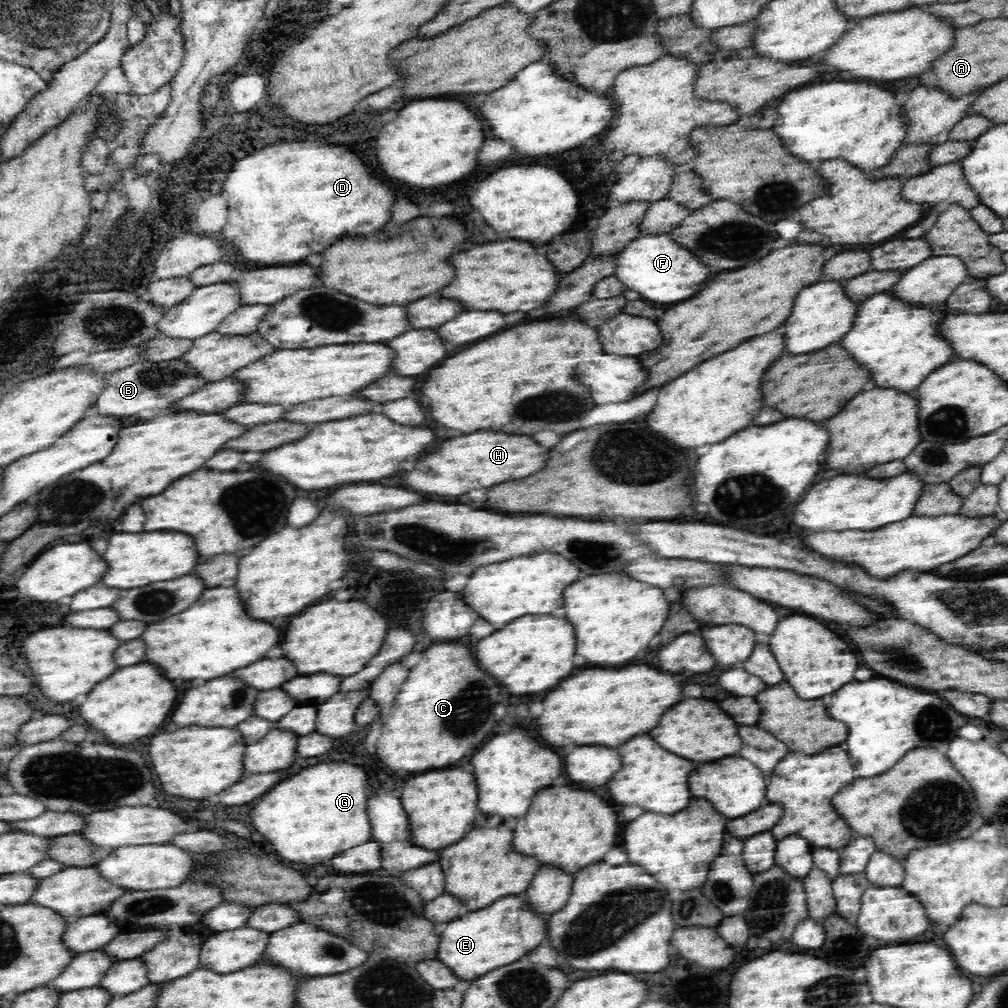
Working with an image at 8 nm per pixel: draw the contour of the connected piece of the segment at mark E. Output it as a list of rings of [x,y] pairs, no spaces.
[[[522,894],[514,898],[500,898],[492,906],[486,906],[470,912],[460,918],[450,921],[444,932],[440,933],[438,947],[435,950],[435,960],[441,962],[445,968],[449,968],[459,980],[473,981],[479,976],[494,970],[494,966],[506,966],[510,962],[516,962],[534,946],[538,946],[546,938],[546,920],[538,922],[526,906],[522,906]]]

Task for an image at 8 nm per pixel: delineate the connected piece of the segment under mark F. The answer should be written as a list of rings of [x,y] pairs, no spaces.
[[[664,233],[642,235],[630,242],[616,257],[614,274],[626,288],[637,291],[646,300],[660,304],[676,304],[698,294],[698,290],[706,286],[710,270],[690,250],[670,238],[669,233]]]

